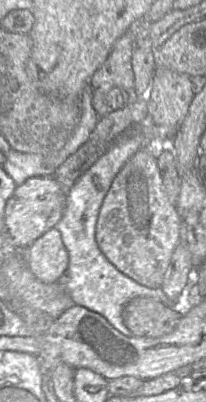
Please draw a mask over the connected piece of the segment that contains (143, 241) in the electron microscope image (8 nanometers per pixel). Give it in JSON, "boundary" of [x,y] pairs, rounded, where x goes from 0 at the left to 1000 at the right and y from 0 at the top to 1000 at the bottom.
{"boundary":[[[704,361],[607,405],[500,498],[461,575],[471,609],[602,684],[718,716],[777,716],[874,602],[874,565],[859,515],[796,473],[762,398]]]}

